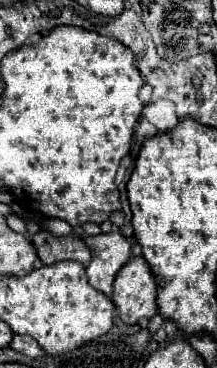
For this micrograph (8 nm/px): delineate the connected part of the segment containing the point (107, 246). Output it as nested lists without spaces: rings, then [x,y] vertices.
[[[106,233],[86,237],[86,245],[92,251],[92,261],[86,267],[88,281],[92,287],[110,297],[118,269],[130,259],[130,243],[120,233]]]

